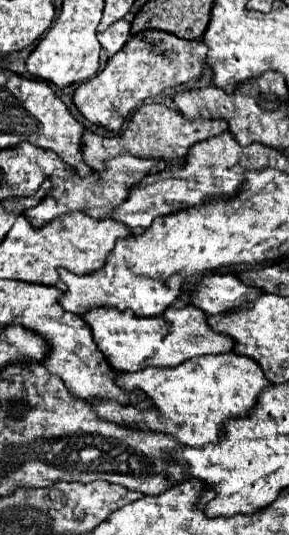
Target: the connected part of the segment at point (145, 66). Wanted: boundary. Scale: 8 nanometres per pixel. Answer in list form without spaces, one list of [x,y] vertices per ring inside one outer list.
[[[146,29],[138,35],[132,35],[128,39],[128,45],[120,49],[120,53],[110,57],[106,67],[98,75],[84,81],[76,89],[74,103],[88,121],[118,133],[126,123],[126,119],[130,117],[130,113],[144,99],[156,97],[168,87],[200,79],[206,69],[206,57],[208,47],[200,39],[188,41],[168,31]]]

